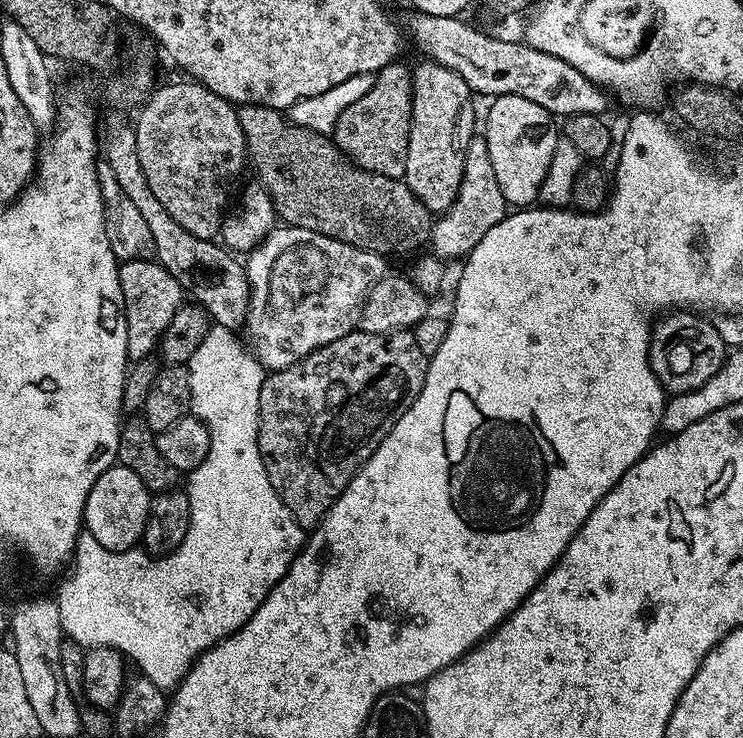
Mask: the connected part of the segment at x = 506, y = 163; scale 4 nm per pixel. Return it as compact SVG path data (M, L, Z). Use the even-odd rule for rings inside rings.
M498 96L489 104L492 105L488 108L488 117L482 120L482 135L490 150L490 163L496 181L507 205L529 207L539 199L550 158L554 158L554 150L558 146L558 128L552 125L554 117L538 106L538 102L530 102L530 98Z

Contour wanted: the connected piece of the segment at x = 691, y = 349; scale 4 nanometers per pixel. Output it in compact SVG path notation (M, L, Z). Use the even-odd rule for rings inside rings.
M672 310L655 321L648 357L652 372L665 393L698 390L698 386L702 386L702 382L710 382L724 364L726 345L711 319L703 320L700 316L703 315L692 310Z

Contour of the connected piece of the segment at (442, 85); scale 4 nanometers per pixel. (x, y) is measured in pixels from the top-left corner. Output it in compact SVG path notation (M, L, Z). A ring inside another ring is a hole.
M425 59L423 63L412 68L412 121L406 150L406 170L402 179L432 214L443 214L455 202L459 183L462 182L463 163L466 162L466 146L470 146L477 131L478 116L476 120L473 92L454 70L430 59Z

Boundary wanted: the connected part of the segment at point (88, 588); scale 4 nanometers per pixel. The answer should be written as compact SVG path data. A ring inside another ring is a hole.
M213 323L209 327L208 333L202 338L198 350L194 350L194 354L186 365L190 378L190 412L206 426L210 438L210 450L204 461L187 477L186 491L190 498L190 530L186 530L186 538L182 542L182 546L178 546L178 550L165 556L152 556L140 546L127 548L124 552L115 552L102 547L98 538L94 538L94 534L90 534L87 530L81 531L76 549L72 551L70 567L67 569L68 577L65 578L64 585L54 593L60 615L60 625L64 627L64 635L67 639L78 642L86 650L99 647L116 649L131 663L133 660L140 667L137 669L146 678L150 678L150 682L154 682L154 686L165 690L175 689L176 685L184 679L185 674L191 670L192 665L196 663L196 659L207 648L212 648L220 640L225 640L230 634L237 632L251 618L254 610L258 610L258 606L262 606L262 602L268 597L270 590L274 590L277 582L286 575L294 558L304 547L306 539L305 528L294 519L288 507L278 498L278 494L266 474L262 454L258 450L258 394L262 390L266 369L242 342L240 345L236 337L238 336L235 331Z

